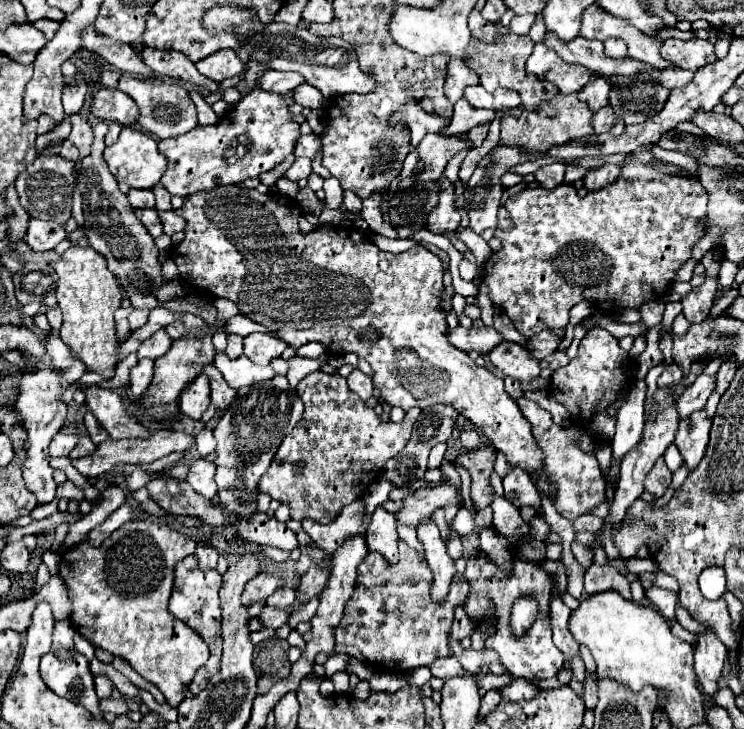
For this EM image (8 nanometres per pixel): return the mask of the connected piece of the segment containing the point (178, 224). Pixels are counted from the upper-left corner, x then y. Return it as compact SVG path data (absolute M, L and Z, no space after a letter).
M175 209L159 211L159 219L163 221L163 233L167 233L167 235L173 235L173 233L179 233L185 229L185 219L179 217L175 213Z

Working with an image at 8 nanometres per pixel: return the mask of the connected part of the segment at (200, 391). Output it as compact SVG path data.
M199 375L195 381L191 381L179 397L181 413L191 419L201 419L201 415L207 411L209 403L211 403L209 381L205 379L205 375Z

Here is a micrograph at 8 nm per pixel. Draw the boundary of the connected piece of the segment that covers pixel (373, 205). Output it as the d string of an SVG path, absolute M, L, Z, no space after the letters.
M379 193L369 195L363 201L363 209L361 209L363 219L367 221L367 225L371 227L371 231L375 231L375 233L379 233L383 237L397 239L396 229L390 223L383 222L383 213L379 211L379 205L381 205L381 195Z

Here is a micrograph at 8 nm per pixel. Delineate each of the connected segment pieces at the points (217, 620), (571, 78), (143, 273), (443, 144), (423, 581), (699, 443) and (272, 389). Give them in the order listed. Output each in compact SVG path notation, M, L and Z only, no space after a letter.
M189 555L181 563L177 563L175 585L173 585L173 595L171 595L171 601L169 601L169 611L177 619L185 621L193 631L197 631L211 649L209 665L203 665L197 671L191 685L189 685L189 691L193 695L199 693L201 689L205 689L209 677L219 671L219 663L221 663L221 609L219 609L219 597L217 597L219 587L221 587L221 573L217 573L215 569L201 571L197 567L197 557L195 555Z
M537 43L531 57L525 63L527 73L543 77L547 83L557 85L557 89L565 95L583 89L589 79L595 75L587 67L565 63L551 47L545 43Z
M93 119L91 127L95 133L95 141L91 145L91 155L81 161L81 171L77 177L79 187L81 187L81 195L83 195L83 213L85 213L83 225L87 227L89 245L107 259L109 271L119 279L121 287L125 289L125 293L127 293L127 297L135 309L153 309L157 305L163 305L171 311L189 311L193 315L201 315L211 327L215 327L215 315L217 315L215 307L201 309L201 307L189 305L185 301L169 301L169 303L157 301L155 289L165 281L161 275L161 265L157 261L159 249L157 249L153 237L149 235L149 231L145 231L143 223L133 215L133 209L131 209L127 197L119 191L117 181L103 159L107 123Z
M427 133L423 137L423 141L415 147L419 161L425 165L423 171L419 171L415 175L415 183L439 179L441 173L445 171L445 165L449 163L449 159L467 147L471 147L471 143L467 139L443 137L439 133Z
M399 539L399 563L389 567L377 553L369 553L359 565L359 577L355 593L345 605L345 615L335 627L335 641L343 645L355 645L361 655L377 665L397 671L411 671L431 665L439 657L449 657L447 645L453 623L453 609L463 605L471 593L471 583L465 575L455 575L449 595L443 603L433 603L431 583L433 573L425 559Z
M705 409L695 411L693 415L679 421L675 445L679 447L689 471L693 471L705 455L707 441L709 441L709 427L711 427L711 421L707 419Z
M277 375L271 381L255 383L249 387L241 387L237 391L237 399L233 407L225 411L219 419L213 435L217 439L215 449L215 481L219 487L219 503L229 519L249 519L249 515L257 513L257 495L259 495L259 479L269 469L281 441L289 435L289 431L303 417L303 403L295 389L289 387L283 375Z

